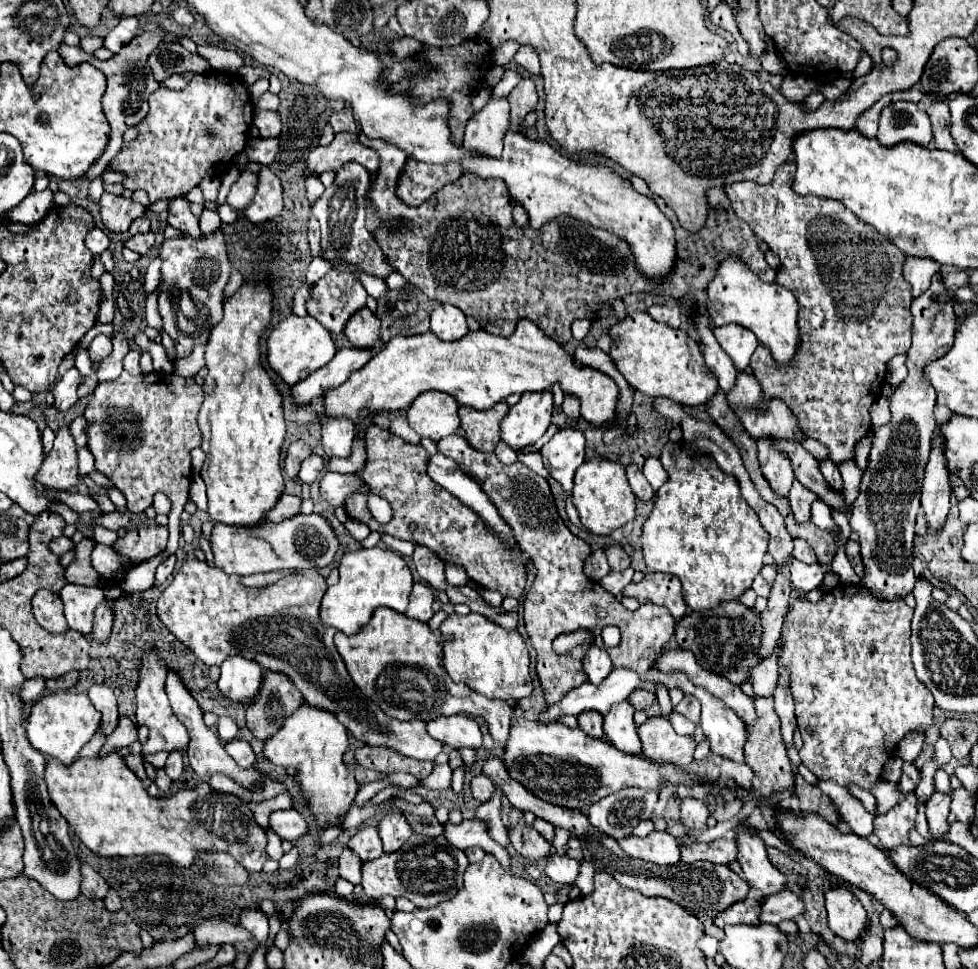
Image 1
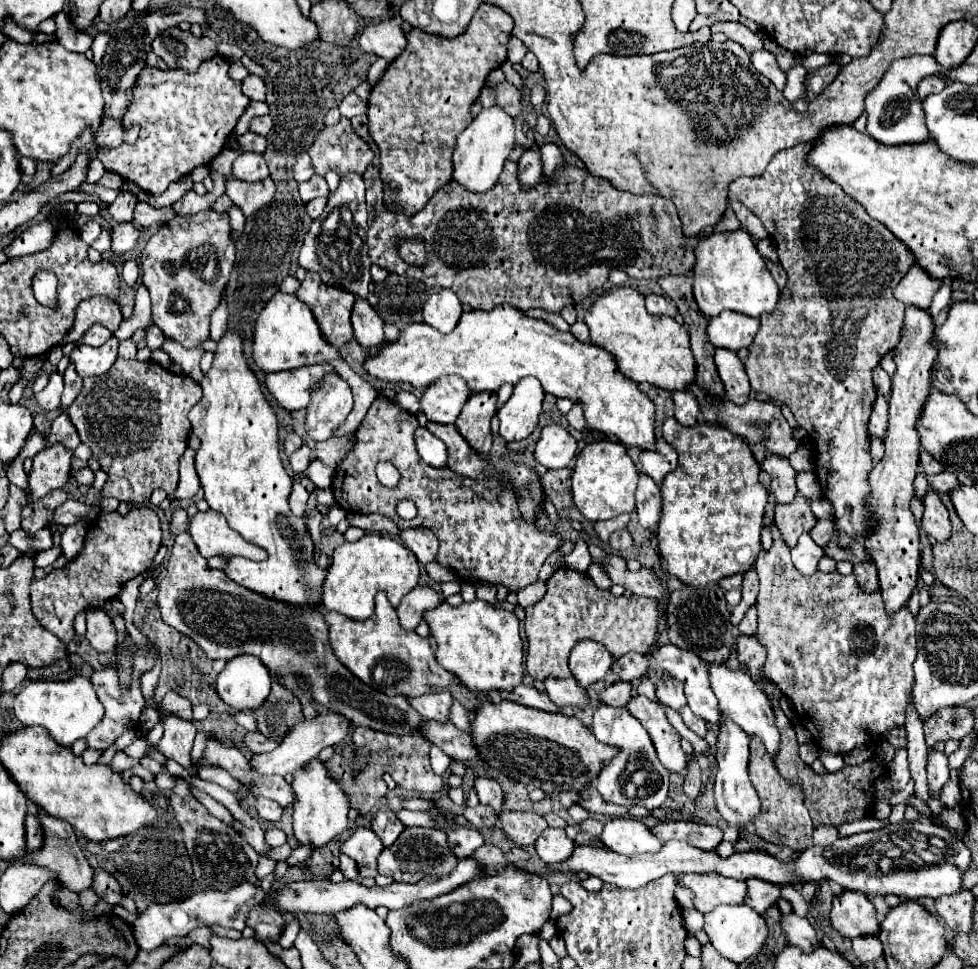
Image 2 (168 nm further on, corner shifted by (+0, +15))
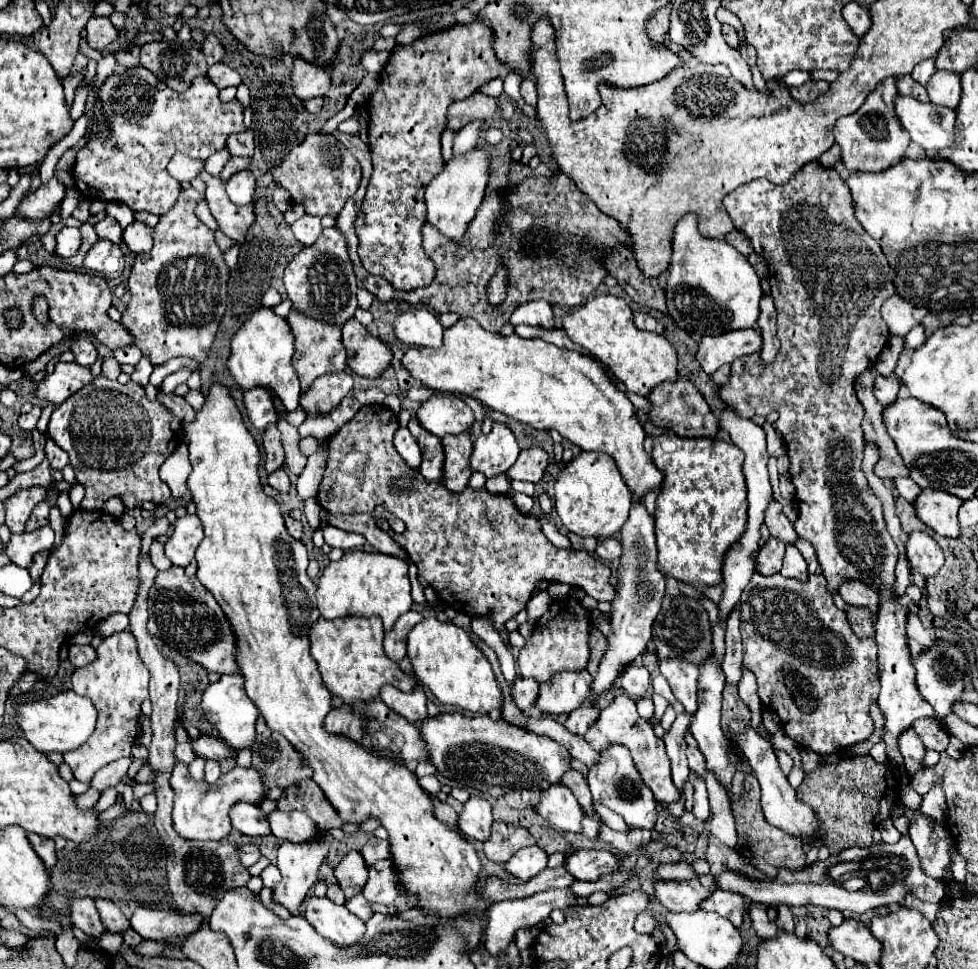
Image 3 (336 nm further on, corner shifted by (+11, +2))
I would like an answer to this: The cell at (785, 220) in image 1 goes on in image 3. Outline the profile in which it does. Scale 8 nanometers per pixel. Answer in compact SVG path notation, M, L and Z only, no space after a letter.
M818 161L804 165L784 185L768 179L744 183L724 197L724 207L734 227L746 233L756 255L768 263L772 297L778 311L780 351L770 365L764 365L760 353L738 357L732 363L728 383L720 387L720 397L742 417L770 415L772 411L780 415L776 429L786 443L790 475L796 485L798 521L794 527L798 537L814 545L828 589L838 591L840 583L848 577L862 579L874 589L892 587L898 549L886 531L882 503L868 487L860 469L864 407L854 389L856 377L876 363L890 335L880 315L882 303L896 291L890 279L890 265L880 245L856 221L848 185L836 169L826 169Z

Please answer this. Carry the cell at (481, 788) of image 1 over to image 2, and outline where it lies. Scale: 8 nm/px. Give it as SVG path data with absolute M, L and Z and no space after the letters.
M475 778L475 790L479 794L479 802L481 804L491 806L495 810L495 814L501 812L503 790L497 784L497 780L491 780L491 778Z

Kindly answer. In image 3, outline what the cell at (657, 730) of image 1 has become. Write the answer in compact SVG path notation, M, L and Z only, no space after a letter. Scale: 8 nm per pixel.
M616 695L608 707L604 707L600 711L598 721L588 729L588 733L584 735L584 739L596 749L604 749L608 743L622 743L632 751L636 769L642 775L642 781L652 789L654 797L662 803L672 803L676 799L680 799L680 791L674 787L672 777L670 777L670 761L664 749L664 741L658 739L652 731L652 725L648 723L648 719L642 719L636 711L636 703L626 697L626 695Z

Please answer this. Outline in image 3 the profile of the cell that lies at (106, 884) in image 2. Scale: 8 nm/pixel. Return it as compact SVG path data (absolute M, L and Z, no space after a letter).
M94 899L94 903L100 903L98 913L100 913L100 919L108 931L122 933L130 927L130 921L124 917L124 913L118 909L116 903L112 903L108 899Z

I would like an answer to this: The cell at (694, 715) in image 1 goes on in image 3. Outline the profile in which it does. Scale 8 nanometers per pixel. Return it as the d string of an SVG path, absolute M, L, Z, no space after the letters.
M630 665L630 667L624 671L620 683L622 683L622 687L626 689L626 693L628 693L630 697L640 699L640 697L646 695L646 691L648 691L648 687L650 687L650 675L648 675L646 667L642 667L642 665Z

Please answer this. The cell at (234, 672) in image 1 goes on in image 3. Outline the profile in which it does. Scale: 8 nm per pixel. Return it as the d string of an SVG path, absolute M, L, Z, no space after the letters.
M240 673L222 675L216 683L210 683L202 697L202 709L204 709L206 719L218 729L220 737L234 749L250 747L254 743L254 739L256 739L254 723L260 713L258 713L256 705L252 705L252 699L244 693L244 677Z

